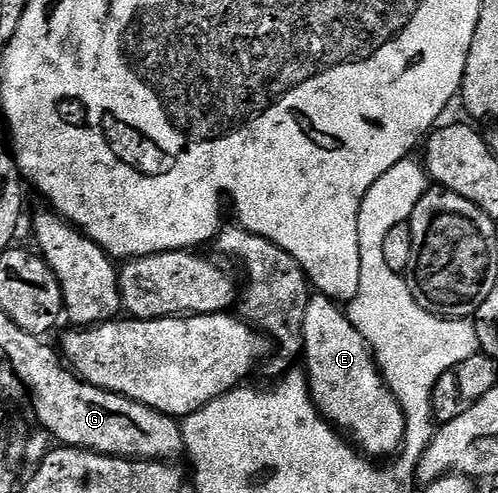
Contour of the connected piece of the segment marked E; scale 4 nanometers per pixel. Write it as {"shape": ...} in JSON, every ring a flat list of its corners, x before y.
{"shape":[[314,292,307,303,307,315,303,315,303,339,303,369,309,378,309,396,316,403,322,417,344,434,364,456,370,459,392,458,405,440,405,417,395,395,385,384,382,370,374,361,368,343,351,323,348,312,325,293]]}

